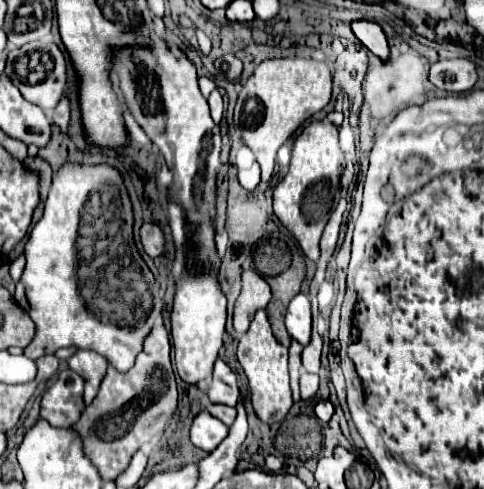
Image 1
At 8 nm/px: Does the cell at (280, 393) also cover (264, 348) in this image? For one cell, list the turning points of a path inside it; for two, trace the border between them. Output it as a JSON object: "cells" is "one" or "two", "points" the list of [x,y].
{"cells":"one","points":[[277,393],[266,384]]}

